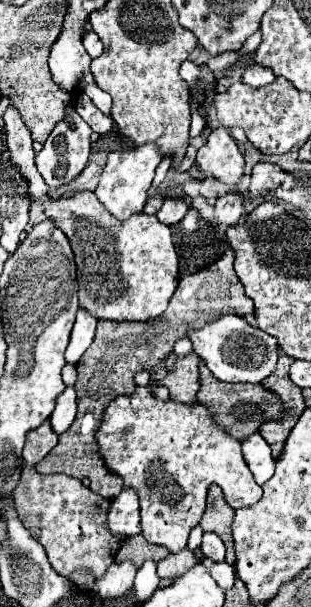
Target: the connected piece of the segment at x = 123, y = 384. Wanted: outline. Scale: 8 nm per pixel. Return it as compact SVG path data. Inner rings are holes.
M226 250L220 260L216 260L212 266L184 276L166 308L166 312L158 318L146 320L146 322L112 322L112 320L98 320L96 336L92 346L84 352L78 368L78 380L76 380L76 394L78 394L78 414L72 426L60 434L60 442L56 448L50 450L50 454L38 462L36 470L40 474L66 474L78 480L88 478L90 490L102 498L116 498L122 492L122 478L116 474L110 474L96 452L94 434L102 422L104 408L110 400L114 400L120 394L134 390L134 374L138 370L152 372L166 360L166 356L172 352L172 346L178 338L186 336L190 328L204 326L206 322L214 322L214 318L220 318L222 314L236 314L246 316L254 310L254 302L246 296L242 282L238 280L234 272L234 250Z

